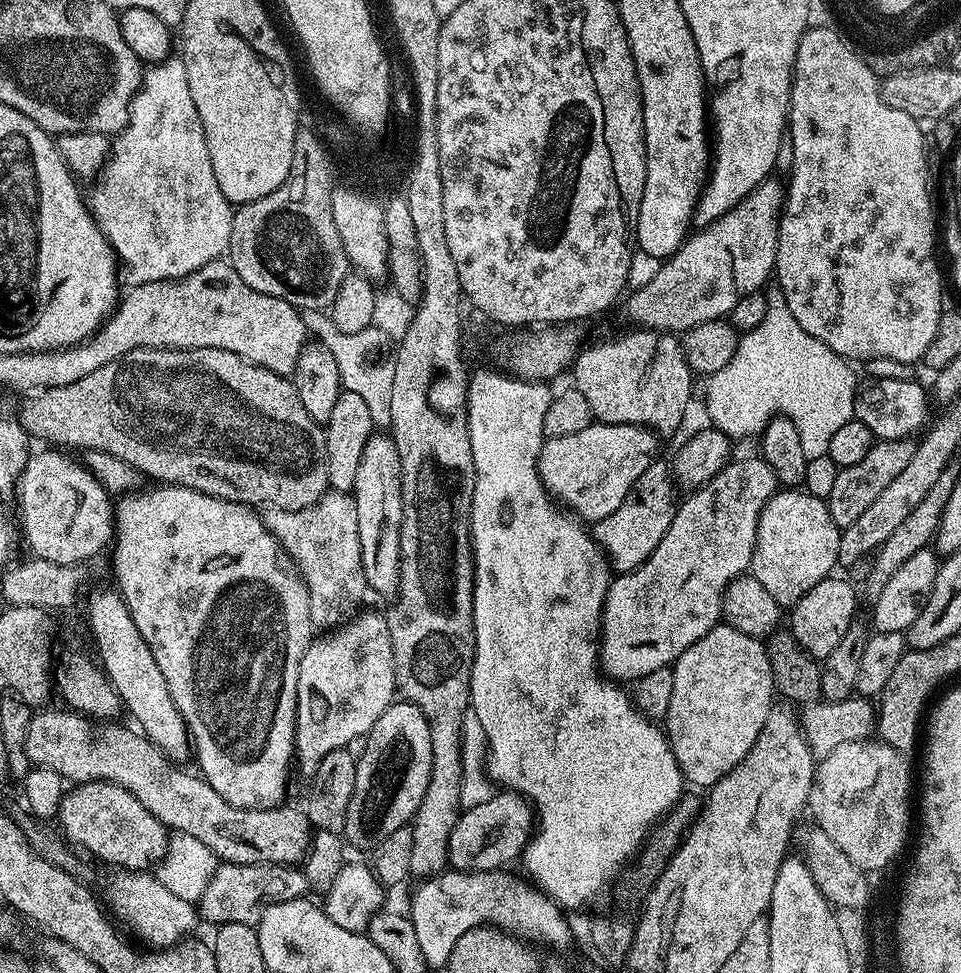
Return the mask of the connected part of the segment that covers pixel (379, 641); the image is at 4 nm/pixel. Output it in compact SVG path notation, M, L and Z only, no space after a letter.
M363 612L315 637L299 663L294 762L304 778L316 772L322 758L331 750L347 747L354 737L366 736L395 699L393 646L390 645L387 617L383 613Z

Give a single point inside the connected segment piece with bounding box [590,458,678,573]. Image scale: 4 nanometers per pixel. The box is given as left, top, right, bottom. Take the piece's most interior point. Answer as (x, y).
(628, 537)

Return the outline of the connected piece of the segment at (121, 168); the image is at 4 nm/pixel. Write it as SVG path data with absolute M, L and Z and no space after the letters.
M173 54L162 63L151 65L143 73L140 90L128 108L128 124L121 132L117 132L111 141L108 159L105 160L104 167L100 169L92 186L93 188L86 192L88 210L112 246L118 261L119 271L122 273L123 283L124 280L126 282L125 285L181 280L182 277L189 276L194 270L206 266L211 260L221 259L227 253L234 208L224 197L222 190L218 190L218 178L214 178L214 166L210 166L210 150L206 150L206 134L202 130L198 110L194 107L194 98L190 95L190 82L186 78L186 66L179 55Z

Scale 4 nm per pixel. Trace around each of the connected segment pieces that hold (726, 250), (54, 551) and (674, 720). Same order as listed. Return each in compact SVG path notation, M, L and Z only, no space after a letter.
M776 178L766 179L749 196L742 198L742 202L734 206L734 210L722 214L722 218L718 218L713 224L696 230L700 232L693 231L683 246L661 263L658 274L654 274L654 282L627 293L628 320L632 323L629 325L653 332L683 334L702 322L727 317L742 298L761 291L775 271L780 214L784 210L785 199L785 185L781 181L779 184Z
M46 448L44 452L36 453L35 451L29 455L26 469L20 475L17 484L17 498L20 512L18 524L23 541L25 538L29 548L33 551L31 553L39 560L57 562L59 565L82 564L85 563L84 560L102 551L113 539L114 512L110 507L109 493L83 463L74 462L63 451Z
M721 622L702 634L690 650L682 650L671 669L674 687L670 690L670 706L668 713L662 717L662 727L685 781L707 790L727 772L734 770L734 766L750 754L754 742L758 742L766 714L770 714L774 707L772 696L776 692L776 683L772 677L772 663L767 647L757 637L742 634L742 630L734 630L727 622Z

